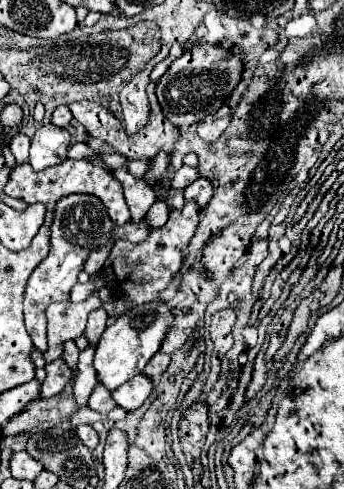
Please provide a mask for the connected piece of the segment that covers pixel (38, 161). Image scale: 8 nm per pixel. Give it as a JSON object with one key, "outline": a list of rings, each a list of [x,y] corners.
{"outline":[[[51,123],[41,125],[35,133],[35,137],[31,139],[27,163],[35,171],[51,167],[53,163],[61,163],[61,159],[67,159],[69,143],[71,143],[71,135],[67,133],[67,129],[55,127]]]}

